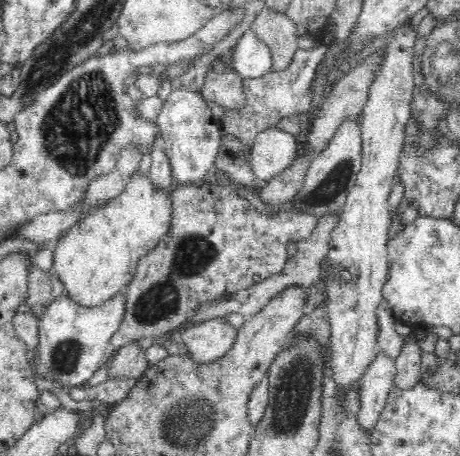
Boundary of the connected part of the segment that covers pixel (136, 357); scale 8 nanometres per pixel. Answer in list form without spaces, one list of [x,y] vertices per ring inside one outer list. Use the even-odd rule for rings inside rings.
[[[134,341],[120,348],[108,370],[108,376],[138,379],[144,375],[149,366],[144,354],[146,349],[141,346],[148,346],[147,342]]]

